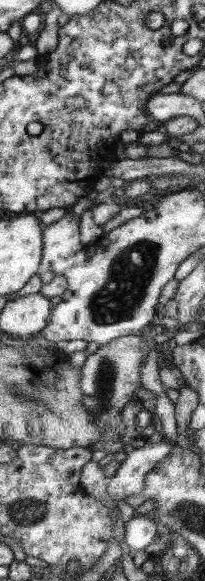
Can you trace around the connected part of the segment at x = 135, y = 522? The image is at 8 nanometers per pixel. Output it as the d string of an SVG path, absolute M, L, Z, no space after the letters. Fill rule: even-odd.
M149 515L133 516L125 524L125 543L134 553L145 550L156 539L161 528L159 523Z

